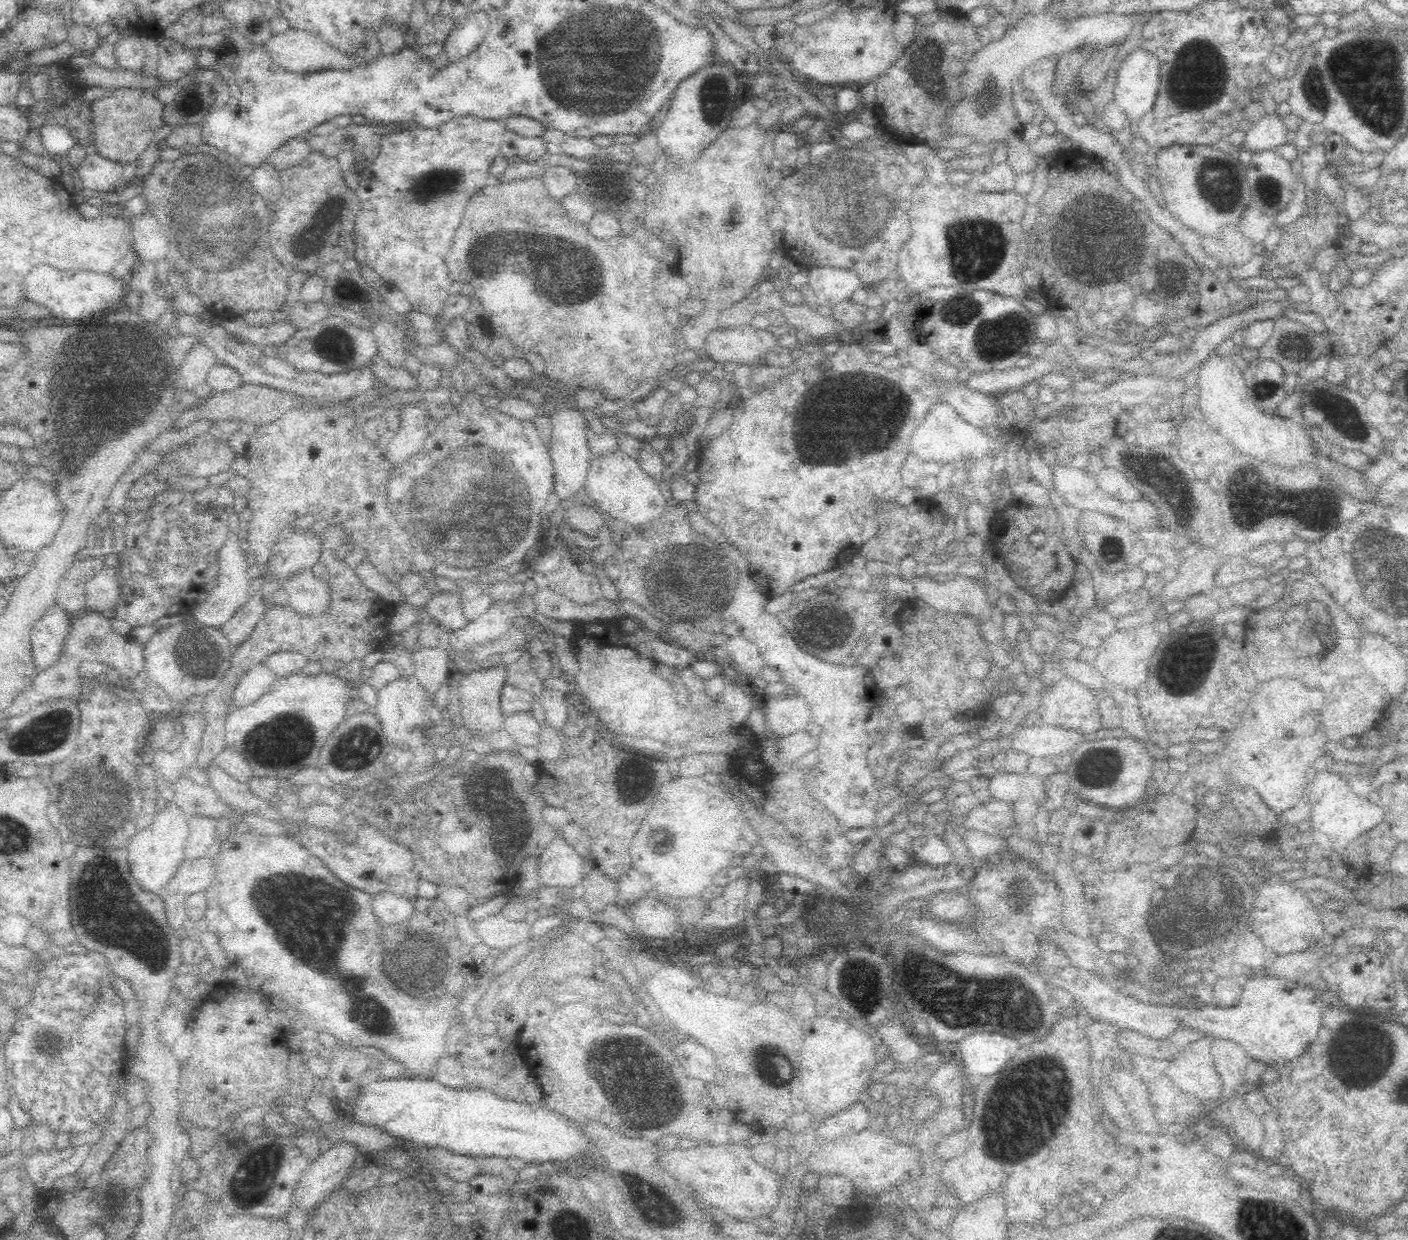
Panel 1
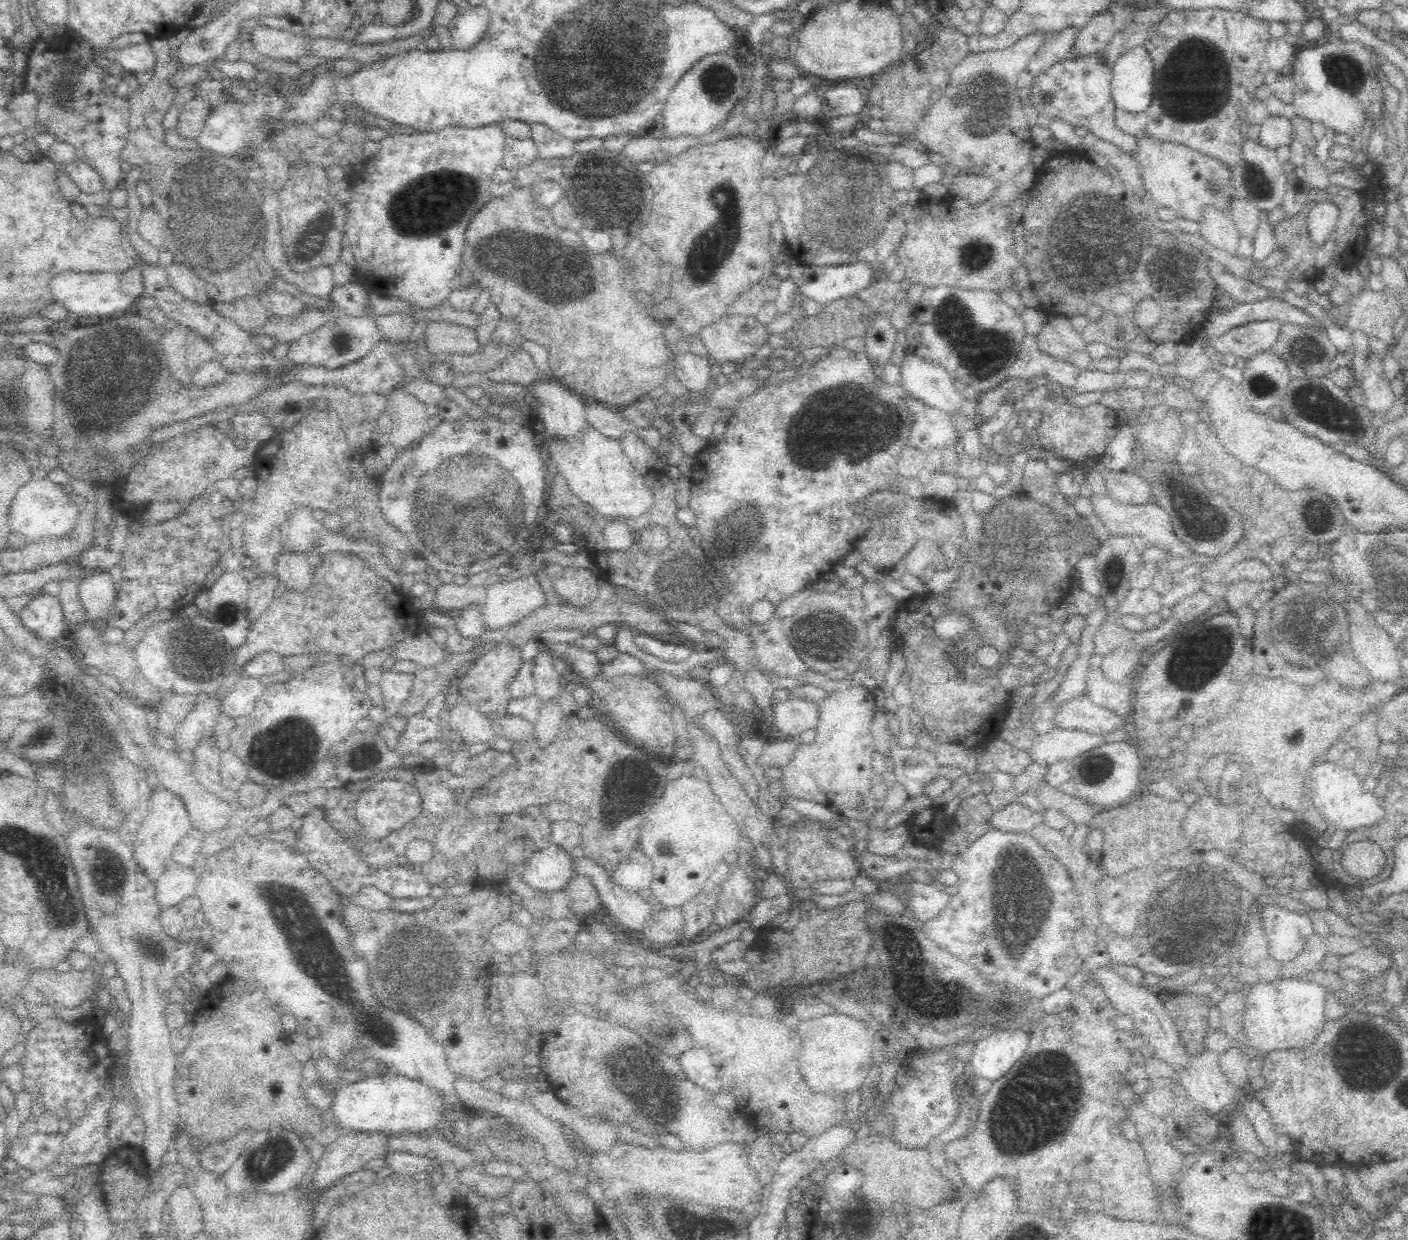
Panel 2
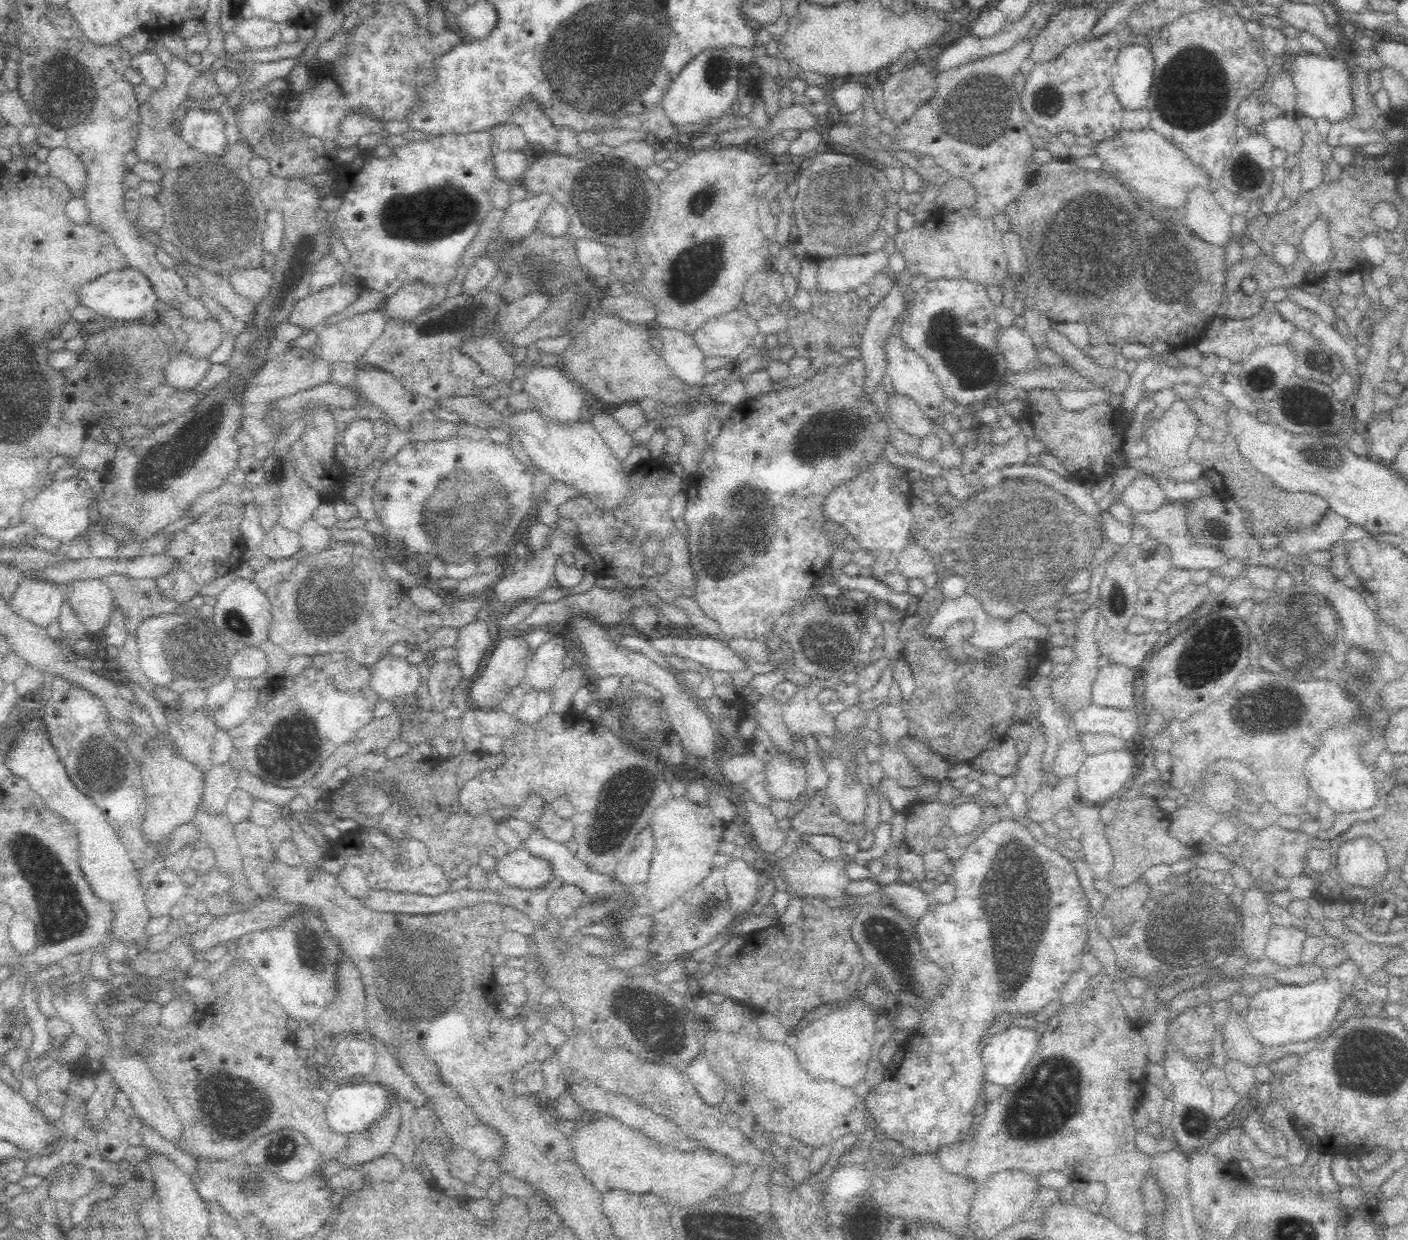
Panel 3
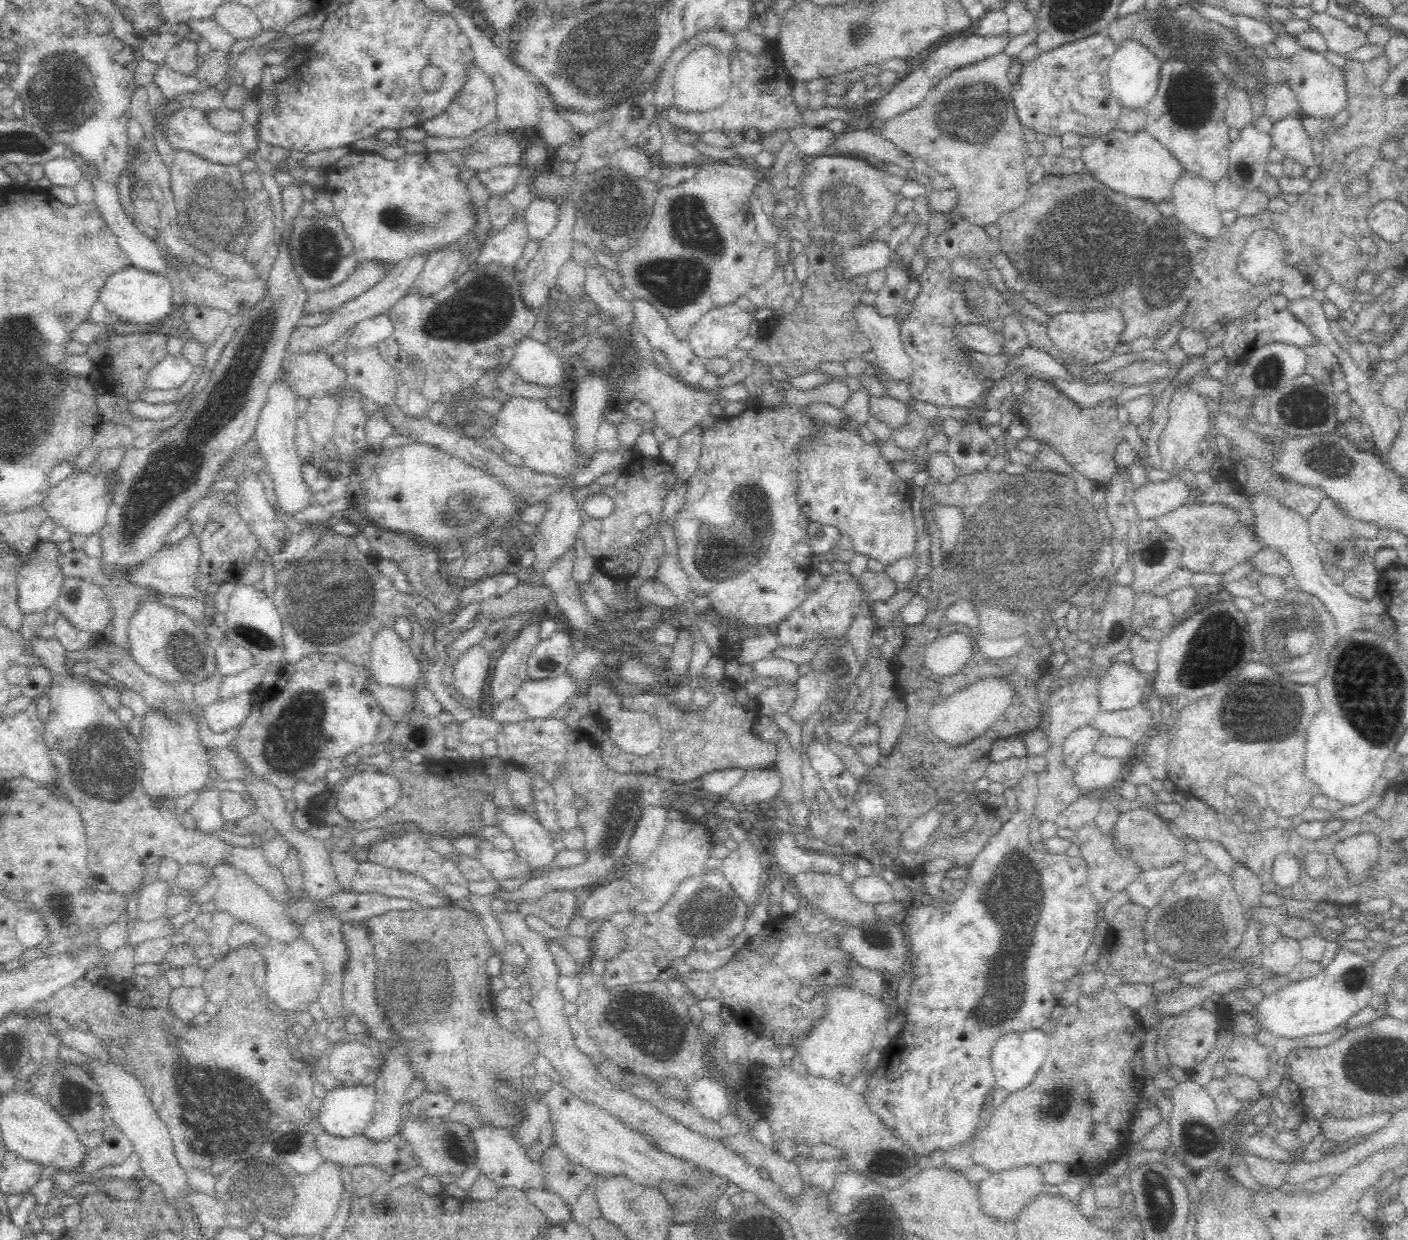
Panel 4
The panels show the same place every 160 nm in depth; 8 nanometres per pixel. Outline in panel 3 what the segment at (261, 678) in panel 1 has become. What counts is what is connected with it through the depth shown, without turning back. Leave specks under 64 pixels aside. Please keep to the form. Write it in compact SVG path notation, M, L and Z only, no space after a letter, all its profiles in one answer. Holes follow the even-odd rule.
M248 690L248 694L238 692L222 710L216 712L215 720L218 722L218 728L230 730L230 728L242 724L244 720L248 720L254 706L256 706L256 700L258 700L256 690Z

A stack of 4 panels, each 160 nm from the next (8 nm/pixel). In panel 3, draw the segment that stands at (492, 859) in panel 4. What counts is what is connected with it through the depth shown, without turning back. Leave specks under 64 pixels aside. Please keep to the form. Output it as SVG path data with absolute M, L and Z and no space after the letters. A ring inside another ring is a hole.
M522 846L495 860L496 871L508 887L522 890L540 890L555 879L552 862L534 856Z

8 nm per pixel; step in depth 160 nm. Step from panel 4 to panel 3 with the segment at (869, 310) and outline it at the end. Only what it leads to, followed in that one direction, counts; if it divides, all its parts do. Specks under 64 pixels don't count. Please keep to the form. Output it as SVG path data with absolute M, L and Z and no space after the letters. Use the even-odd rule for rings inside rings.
M897 332L888 336L886 353L888 353L886 377L890 378L894 392L905 394L916 401L920 405L922 413L928 419L934 420L936 416L940 416L940 406L944 404L946 397L944 397L944 387L942 387L938 375L930 369L930 365L926 363L922 356L908 348Z

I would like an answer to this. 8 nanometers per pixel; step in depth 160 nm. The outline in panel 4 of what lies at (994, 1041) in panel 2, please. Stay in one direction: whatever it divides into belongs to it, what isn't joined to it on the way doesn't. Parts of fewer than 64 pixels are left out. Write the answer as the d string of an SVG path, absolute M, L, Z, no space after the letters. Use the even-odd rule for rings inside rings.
M1027 1030L1024 1032L1007 1032L1000 1036L992 1048L990 1064L995 1078L995 1087L1016 1092L1032 1082L1044 1056L1048 1054L1048 1036L1042 1030Z

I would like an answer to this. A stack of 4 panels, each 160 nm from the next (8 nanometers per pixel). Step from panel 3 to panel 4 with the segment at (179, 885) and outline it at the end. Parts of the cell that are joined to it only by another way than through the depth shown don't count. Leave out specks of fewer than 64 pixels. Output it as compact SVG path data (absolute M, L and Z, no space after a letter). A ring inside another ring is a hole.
M157 880L142 888L138 898L139 920L153 922L166 916L166 902L170 896L170 884L164 880Z

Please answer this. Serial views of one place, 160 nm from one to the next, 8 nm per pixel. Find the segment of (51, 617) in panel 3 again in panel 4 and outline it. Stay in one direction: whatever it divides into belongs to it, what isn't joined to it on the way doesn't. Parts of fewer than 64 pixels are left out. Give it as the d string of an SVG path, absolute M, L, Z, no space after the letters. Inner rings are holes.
M38 540L30 553L33 558L17 576L17 605L24 615L56 608L64 578L58 569L62 551L57 542Z

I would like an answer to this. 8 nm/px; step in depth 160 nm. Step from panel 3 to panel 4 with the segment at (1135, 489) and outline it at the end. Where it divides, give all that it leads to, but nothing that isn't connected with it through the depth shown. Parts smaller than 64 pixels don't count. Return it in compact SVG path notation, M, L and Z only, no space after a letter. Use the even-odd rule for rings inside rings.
M1165 478L1147 481L1131 498L1140 520L1154 520L1180 505L1194 502L1192 492L1182 480Z

